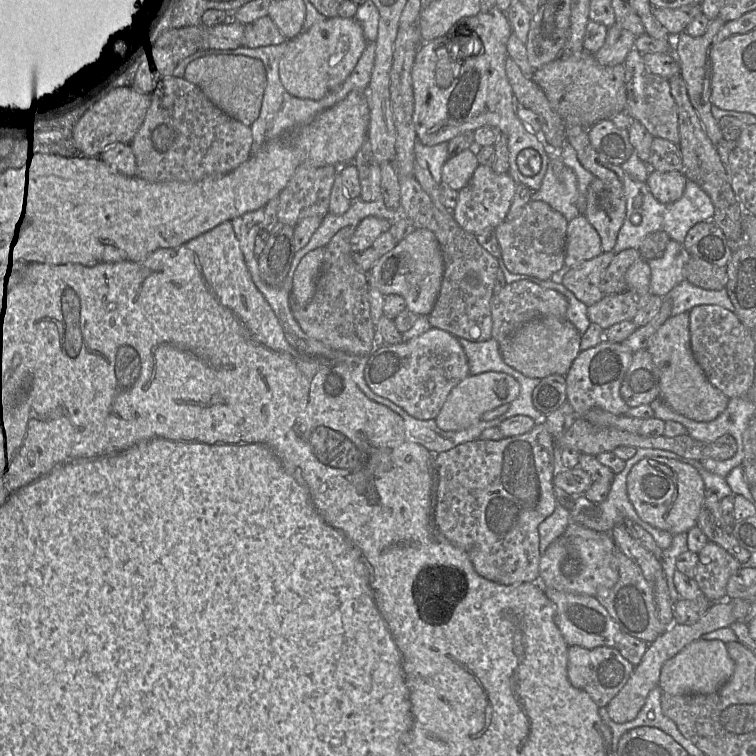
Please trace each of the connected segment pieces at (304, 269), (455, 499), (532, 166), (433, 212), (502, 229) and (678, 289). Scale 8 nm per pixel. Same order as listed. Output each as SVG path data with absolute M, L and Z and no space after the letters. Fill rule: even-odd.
M325 247L316 248L308 252L297 266L290 293L290 307L293 313L305 307L312 299L324 254Z
M542 421L524 434L499 440L479 439L435 455L438 488L434 523L446 539L468 554L482 577L506 585L539 581L538 528L558 503L553 484L557 452L547 424Z
M493 7L486 13L479 12L461 18L446 35L422 43L416 52L411 71L413 123L417 138L427 146L448 142L463 132L475 131L484 125L497 126L508 138L508 173L516 183L523 183L535 191L541 186L551 152L540 134L533 132L517 116L517 103L505 68L508 57L506 44L511 33L511 24L505 13ZM463 27L463 37L470 35L466 44L458 40L461 38L458 32ZM473 37L482 43L481 51L475 55L471 55L472 50L467 46ZM437 71L454 75L448 86L437 85Z
M399 174L399 185L400 205L405 211L406 217L412 220L416 228L426 228L432 231L439 241L443 254L444 274L441 289L434 308L428 315L431 326L448 331L457 338L472 341L484 341L492 338L491 299L494 295L497 273L501 269L498 259L479 244L476 234L464 230L455 221L449 209L437 208L413 176Z
M530 200L521 214L513 220L504 220L496 227L502 259L507 269L515 274L533 275L549 280L562 268L566 256L566 235L569 221L563 214L541 200Z
M684 279L673 287L666 296L672 301L672 315L689 312L694 306L701 304L715 304L735 312L726 287L720 290L708 290Z

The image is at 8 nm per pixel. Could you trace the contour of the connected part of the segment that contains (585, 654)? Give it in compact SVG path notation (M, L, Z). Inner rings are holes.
M581 645L568 646L567 675L570 683L588 693L597 706L606 708L608 702L621 690L634 669L616 647L598 646L585 648Z

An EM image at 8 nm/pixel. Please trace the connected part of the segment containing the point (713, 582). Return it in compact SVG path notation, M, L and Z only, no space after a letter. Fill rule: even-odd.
M708 541L698 552L698 565L694 574L704 595L721 598L726 595L730 577L741 563L715 542Z

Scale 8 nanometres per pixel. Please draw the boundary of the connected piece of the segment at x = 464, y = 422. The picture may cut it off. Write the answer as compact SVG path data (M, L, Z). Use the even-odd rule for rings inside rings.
M488 371L470 374L451 390L435 422L444 431L468 429L481 421L485 412L503 404L510 404L519 395L520 387L518 380L505 372Z

